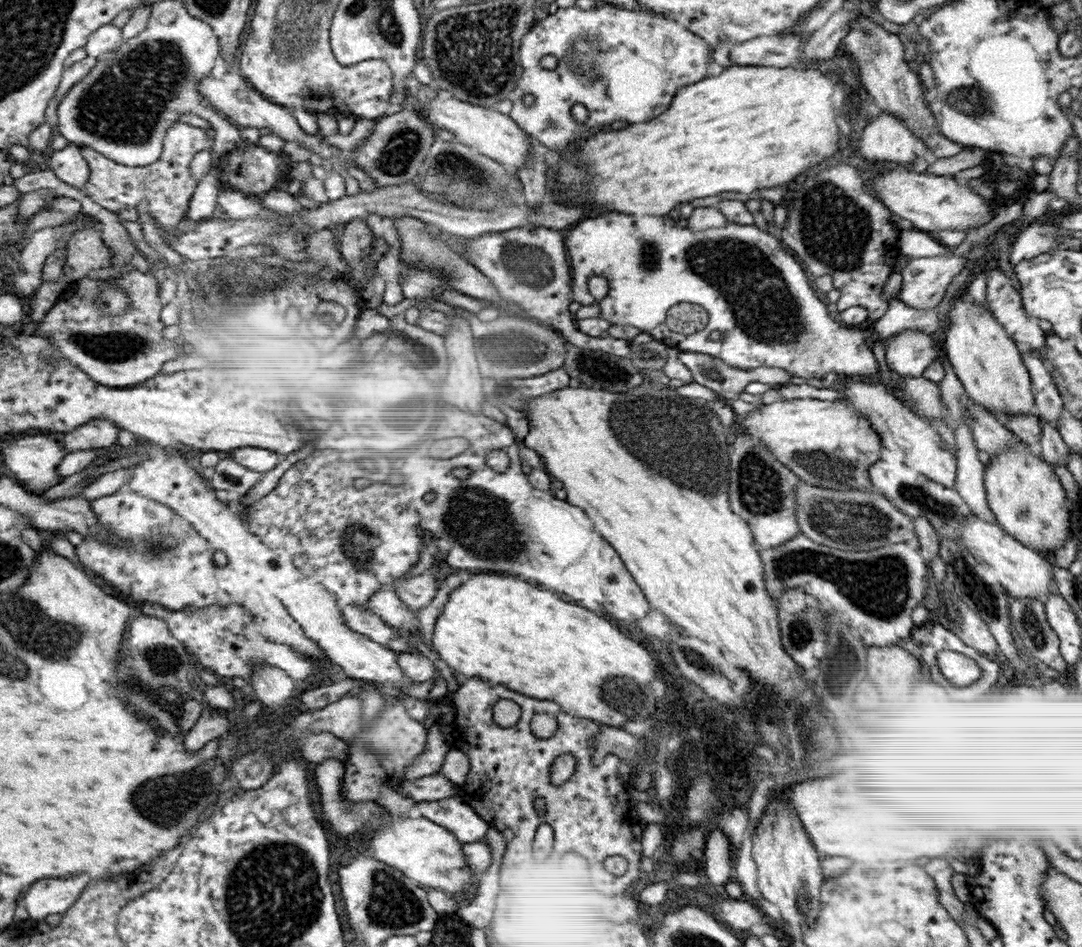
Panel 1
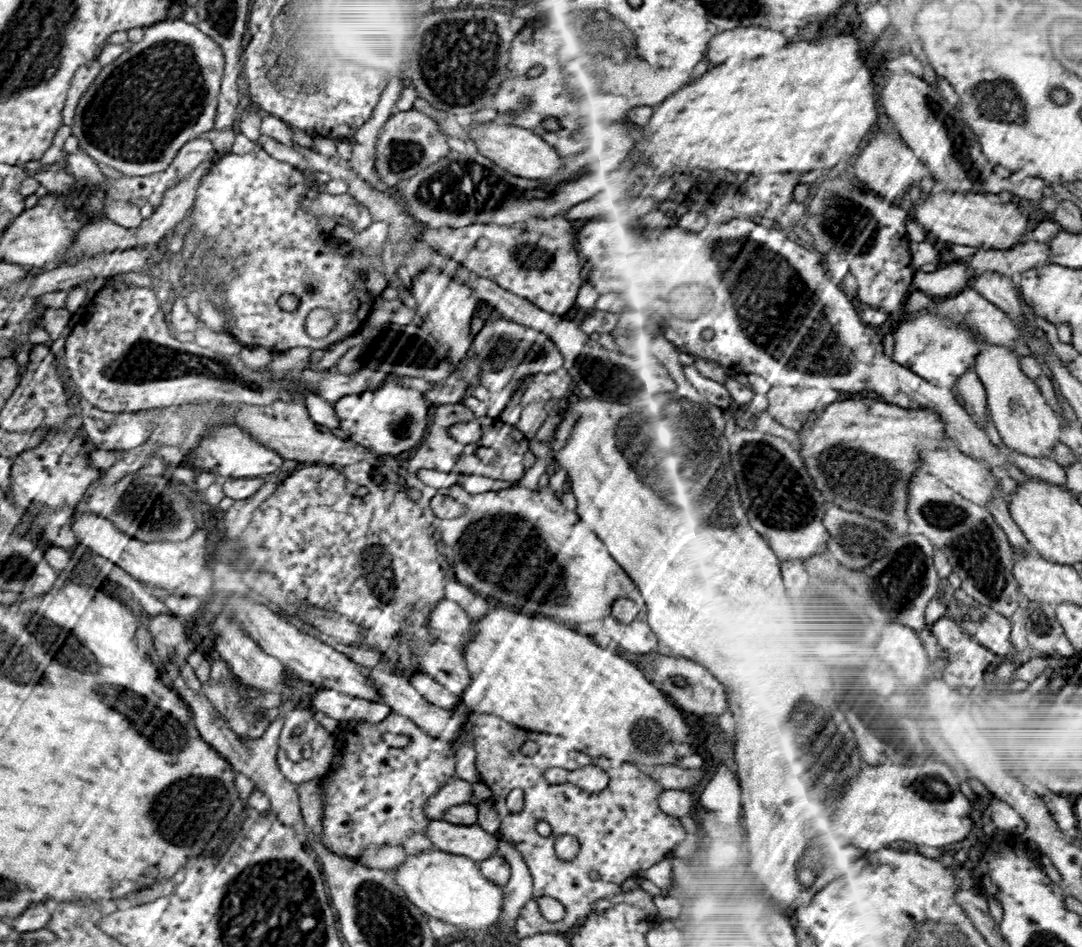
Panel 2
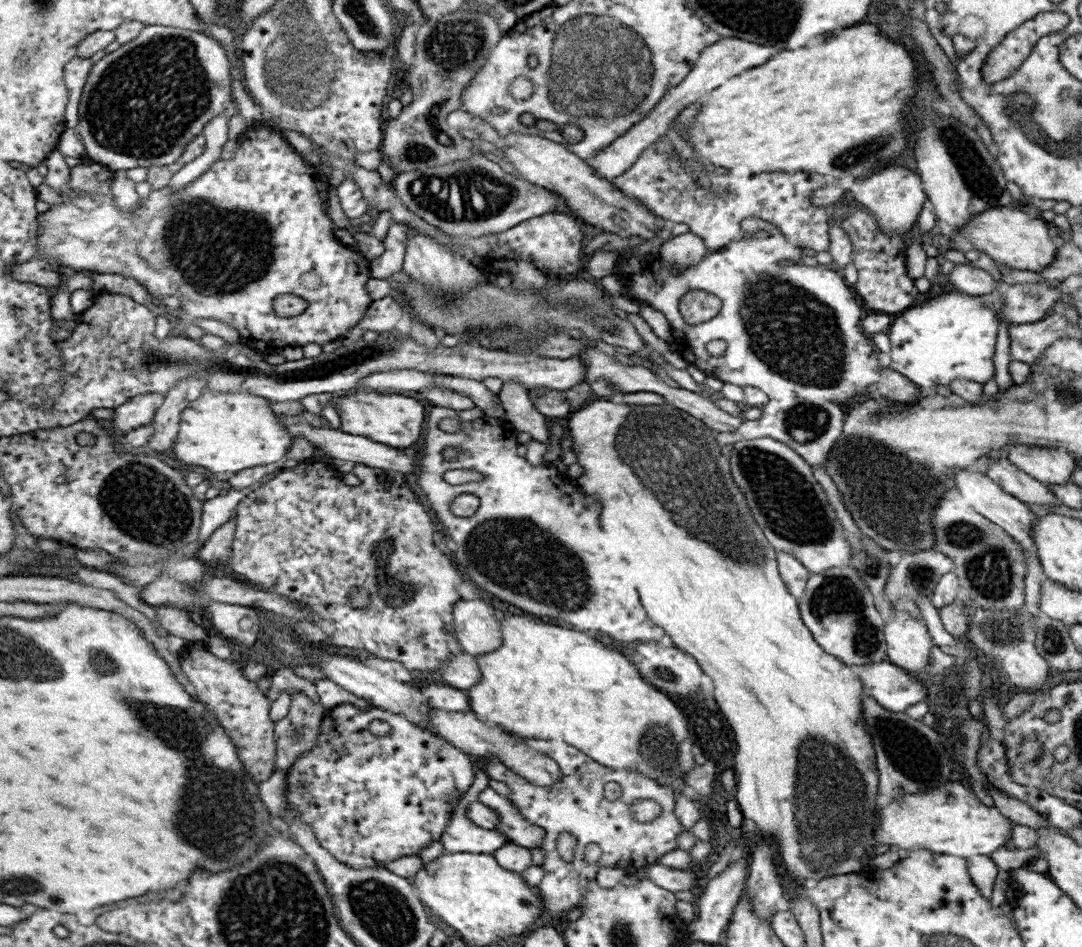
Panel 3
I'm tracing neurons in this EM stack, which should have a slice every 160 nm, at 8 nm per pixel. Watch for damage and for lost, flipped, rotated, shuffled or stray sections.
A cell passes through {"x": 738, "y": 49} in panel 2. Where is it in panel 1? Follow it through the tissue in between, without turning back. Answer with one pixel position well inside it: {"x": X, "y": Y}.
{"x": 777, "y": 51}

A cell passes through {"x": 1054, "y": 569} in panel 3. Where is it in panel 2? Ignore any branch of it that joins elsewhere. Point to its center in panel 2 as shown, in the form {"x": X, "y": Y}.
{"x": 1061, "y": 532}

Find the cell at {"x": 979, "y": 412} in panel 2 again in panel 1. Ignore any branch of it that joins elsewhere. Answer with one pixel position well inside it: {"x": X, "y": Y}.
{"x": 969, "y": 483}

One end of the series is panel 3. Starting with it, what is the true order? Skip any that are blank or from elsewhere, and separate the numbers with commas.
3, 2, 1

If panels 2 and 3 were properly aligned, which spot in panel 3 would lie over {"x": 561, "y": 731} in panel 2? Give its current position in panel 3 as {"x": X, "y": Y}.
{"x": 559, "y": 724}

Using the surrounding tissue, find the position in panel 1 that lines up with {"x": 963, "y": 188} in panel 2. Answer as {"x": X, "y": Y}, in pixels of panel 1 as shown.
{"x": 959, "y": 188}

